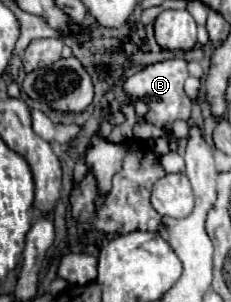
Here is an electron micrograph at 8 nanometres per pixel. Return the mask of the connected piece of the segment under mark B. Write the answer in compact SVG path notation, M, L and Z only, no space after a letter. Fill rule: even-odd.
M172 58L172 60L162 60L156 64L146 66L144 70L132 74L130 78L124 80L124 94L130 100L142 100L148 106L148 112L144 116L146 122L170 130L174 120L190 120L192 114L192 102L184 92L184 80L188 78L188 62L182 58Z

